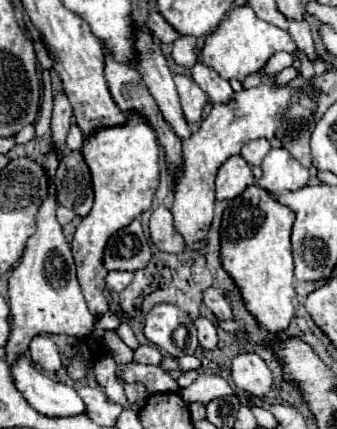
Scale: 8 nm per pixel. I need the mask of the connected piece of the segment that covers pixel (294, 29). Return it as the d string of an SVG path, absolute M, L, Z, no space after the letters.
M290 21L290 35L294 37L298 49L302 49L308 59L316 59L316 53L314 53L314 41L312 41L312 33L310 33L310 27L306 21Z

